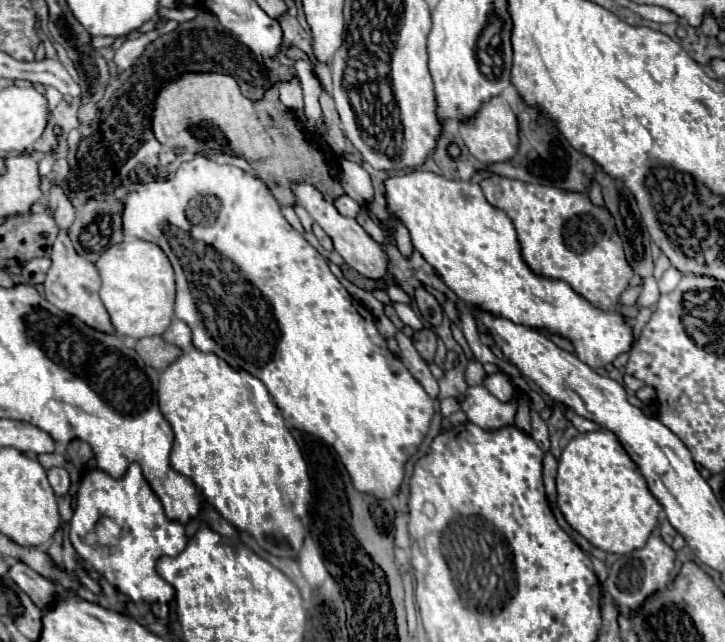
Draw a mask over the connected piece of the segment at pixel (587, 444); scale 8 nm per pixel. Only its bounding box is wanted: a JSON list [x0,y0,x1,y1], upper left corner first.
[557,431,661,555]

